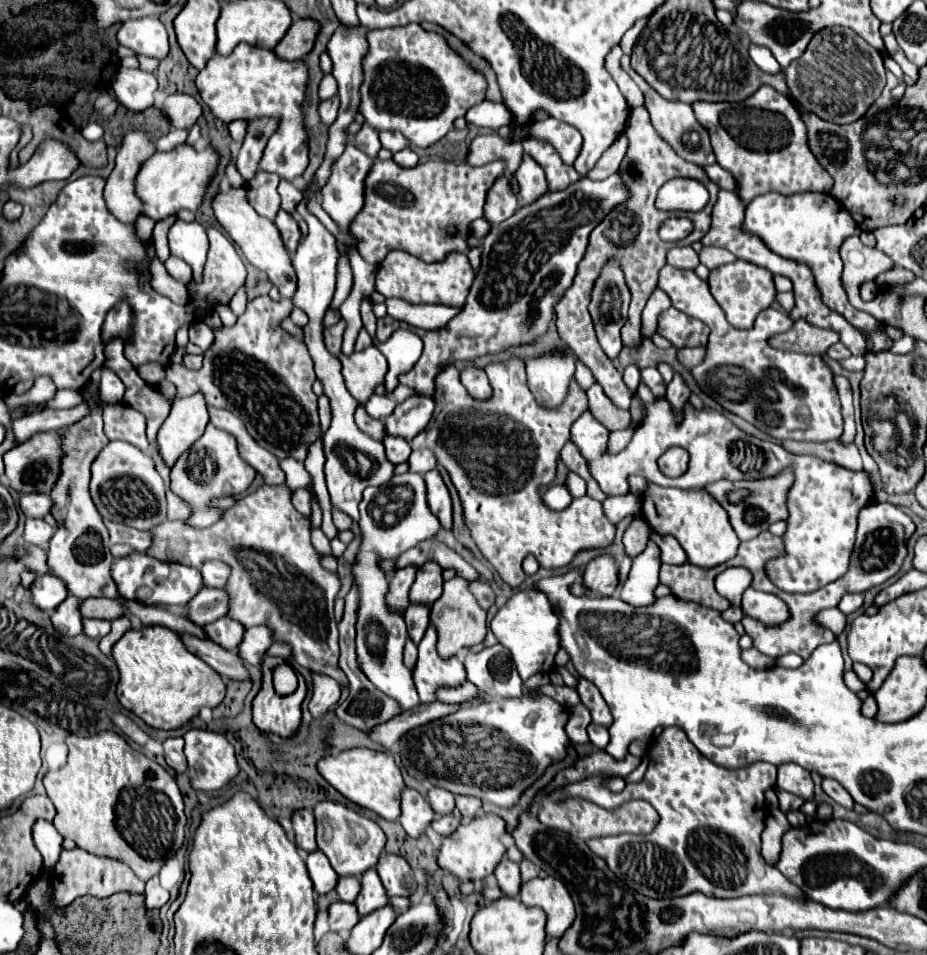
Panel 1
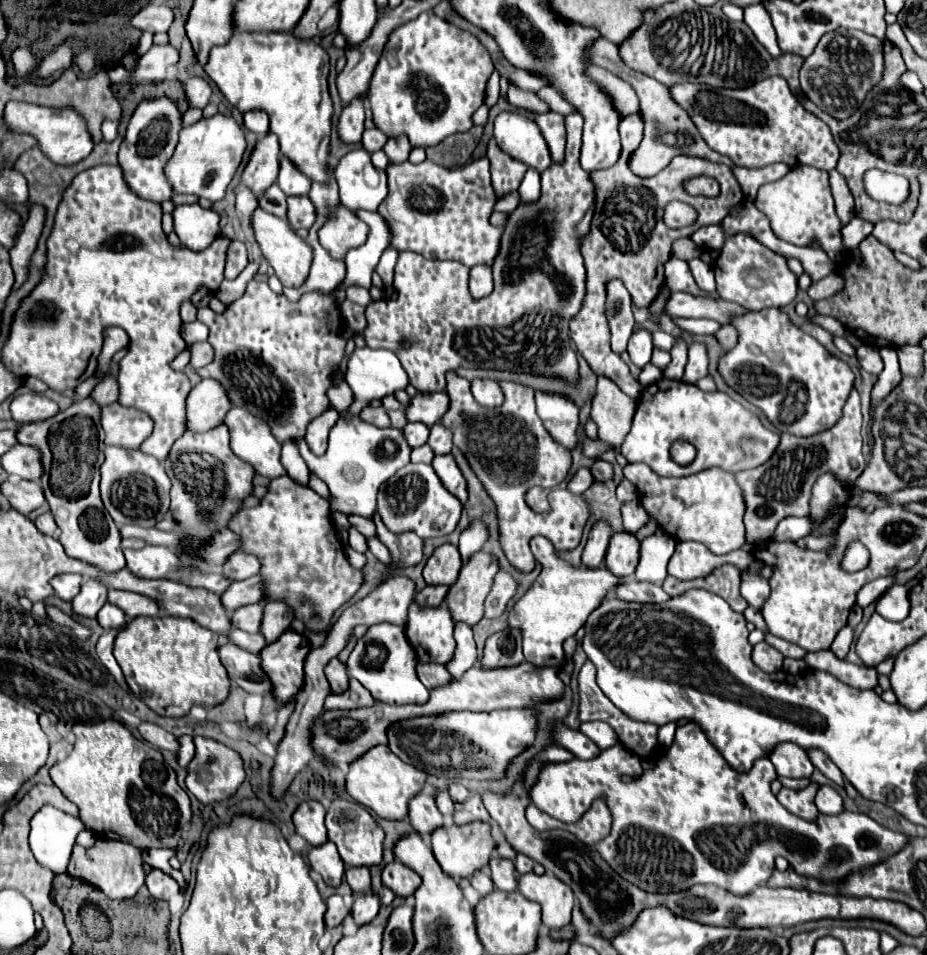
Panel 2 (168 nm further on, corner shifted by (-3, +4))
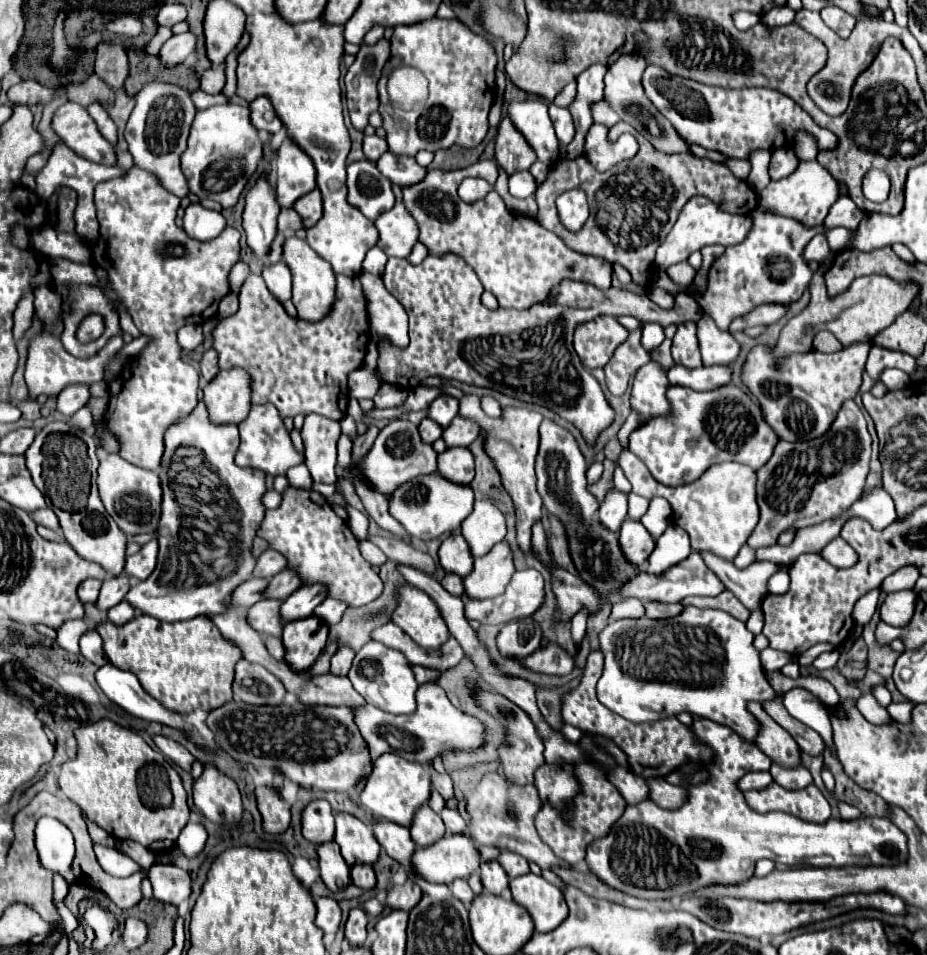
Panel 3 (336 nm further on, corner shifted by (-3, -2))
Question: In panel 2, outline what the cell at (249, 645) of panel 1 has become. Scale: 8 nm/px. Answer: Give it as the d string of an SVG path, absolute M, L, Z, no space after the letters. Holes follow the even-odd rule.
M279 602L265 604L263 620L261 620L261 634L263 634L265 642L273 644L289 628L291 620L293 620L293 616L291 616L291 612L287 612L285 604L279 604Z

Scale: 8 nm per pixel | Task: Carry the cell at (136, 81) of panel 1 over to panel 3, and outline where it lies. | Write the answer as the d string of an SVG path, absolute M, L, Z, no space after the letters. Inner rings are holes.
M193 32L175 34L161 48L161 54L159 54L161 62L167 62L167 66L175 66L175 62L183 62L195 50L195 40L197 36Z

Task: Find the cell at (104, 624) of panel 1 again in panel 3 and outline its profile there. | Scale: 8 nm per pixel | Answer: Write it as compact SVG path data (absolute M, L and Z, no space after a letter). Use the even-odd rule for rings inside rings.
M119 602L119 606L113 606L109 612L107 612L107 616L109 616L109 620L111 622L115 622L115 624L125 624L125 622L129 622L133 616L135 616L135 610L133 610L133 606L129 604L129 602Z

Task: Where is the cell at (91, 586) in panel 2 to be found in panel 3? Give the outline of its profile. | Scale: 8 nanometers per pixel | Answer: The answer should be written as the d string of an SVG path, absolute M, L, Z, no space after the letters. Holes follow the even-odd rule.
M123 574L107 578L107 582L103 582L103 590L101 590L99 598L97 598L97 606L101 610L113 608L115 604L119 604L125 598L129 588L131 588L131 580L127 576L123 576Z

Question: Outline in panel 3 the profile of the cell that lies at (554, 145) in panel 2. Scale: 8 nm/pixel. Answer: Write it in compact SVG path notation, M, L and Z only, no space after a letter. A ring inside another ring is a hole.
M551 104L549 106L549 116L553 120L553 126L555 126L555 132L557 132L557 138L559 142L565 146L571 142L571 138L575 136L575 126L573 126L573 118L569 114L567 108L561 108L557 104Z

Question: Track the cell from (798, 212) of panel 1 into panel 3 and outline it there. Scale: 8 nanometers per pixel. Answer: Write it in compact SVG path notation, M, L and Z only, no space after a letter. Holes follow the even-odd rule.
M799 160L799 166L795 168L793 174L777 182L769 182L769 186L759 192L761 206L775 210L779 216L795 218L807 226L823 224L829 208L837 198L839 198L839 182L823 166L819 166L817 160Z

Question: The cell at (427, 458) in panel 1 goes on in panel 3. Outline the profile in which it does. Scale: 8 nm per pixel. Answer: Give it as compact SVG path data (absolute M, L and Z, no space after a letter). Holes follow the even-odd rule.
M457 416L455 422L451 422L451 426L445 428L443 432L443 440L447 442L447 446L469 446L471 442L475 442L481 434L481 426L475 420Z

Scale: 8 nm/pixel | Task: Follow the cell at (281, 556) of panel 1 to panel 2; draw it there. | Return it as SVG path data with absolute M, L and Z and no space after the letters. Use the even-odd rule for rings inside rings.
M279 476L271 480L269 490L261 498L259 506L239 510L227 524L227 528L241 538L241 552L253 554L261 562L259 576L265 584L265 600L261 600L261 604L267 604L271 600L285 602L287 608L293 612L293 616L297 620L303 620L305 628L311 632L329 632L333 612L339 606L343 606L359 590L363 582L361 570L353 568L345 558L333 522L327 516L327 504L329 502L323 500L319 494L315 494L309 486L301 486L289 476Z

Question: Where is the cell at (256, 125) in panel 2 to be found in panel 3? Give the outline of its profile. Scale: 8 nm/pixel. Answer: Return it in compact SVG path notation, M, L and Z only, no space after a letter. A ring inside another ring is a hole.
M267 96L255 98L255 102L251 102L249 108L251 108L251 122L255 124L257 130L265 130L269 134L275 134L275 132L279 132L283 128L283 122L275 114L273 104L271 104L271 100Z

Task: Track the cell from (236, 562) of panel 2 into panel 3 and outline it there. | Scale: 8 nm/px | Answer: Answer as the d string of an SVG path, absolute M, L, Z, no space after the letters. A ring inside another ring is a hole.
M265 550L257 560L257 568L255 568L253 576L257 576L257 578L273 578L285 566L287 566L287 558L283 554L279 554L277 550Z

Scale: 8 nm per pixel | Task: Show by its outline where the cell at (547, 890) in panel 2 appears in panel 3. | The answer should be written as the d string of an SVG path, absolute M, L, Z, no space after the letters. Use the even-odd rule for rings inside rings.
M533 872L509 882L511 896L535 922L535 932L551 932L567 918L567 904L561 890Z

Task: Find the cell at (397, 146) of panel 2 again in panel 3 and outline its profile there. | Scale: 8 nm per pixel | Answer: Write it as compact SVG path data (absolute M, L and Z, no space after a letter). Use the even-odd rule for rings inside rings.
M391 152L377 160L377 168L397 186L415 186L427 176L427 168L421 168L415 158L395 158Z

